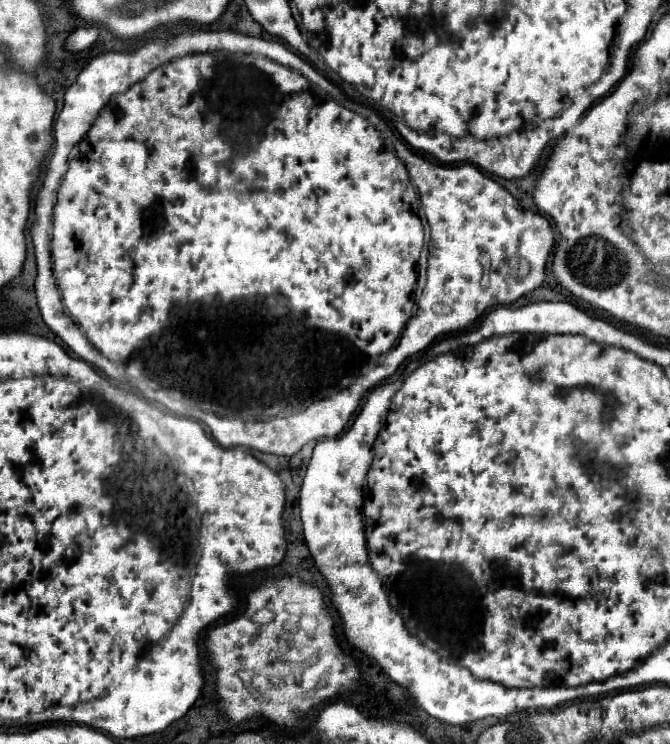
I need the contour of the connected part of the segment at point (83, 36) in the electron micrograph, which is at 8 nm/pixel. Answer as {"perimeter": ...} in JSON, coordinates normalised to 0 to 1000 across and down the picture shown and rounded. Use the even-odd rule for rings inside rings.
{"perimeter":[[[128,35],[128,38],[116,38],[113,43],[107,43],[99,56],[96,56],[96,65],[104,70],[122,70],[128,65],[134,65],[146,51],[146,38],[140,35]]]}

